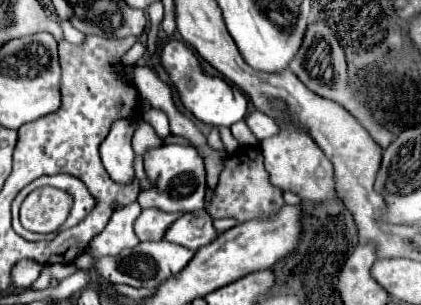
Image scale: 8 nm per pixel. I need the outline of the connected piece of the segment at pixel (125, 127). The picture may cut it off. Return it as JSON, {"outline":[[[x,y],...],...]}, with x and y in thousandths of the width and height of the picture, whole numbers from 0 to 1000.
{"outline":[[[309,393],[271,400],[261,439],[238,472],[242,538],[261,584],[280,603],[314,603],[318,590],[318,498],[309,479],[309,452],[328,407],[333,400]]]}

